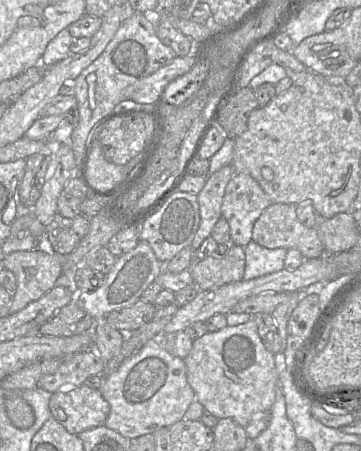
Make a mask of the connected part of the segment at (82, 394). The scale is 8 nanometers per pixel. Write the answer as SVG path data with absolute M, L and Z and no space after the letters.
M81 385L52 393L49 410L51 416L69 433L78 435L104 425L110 405L99 390Z

